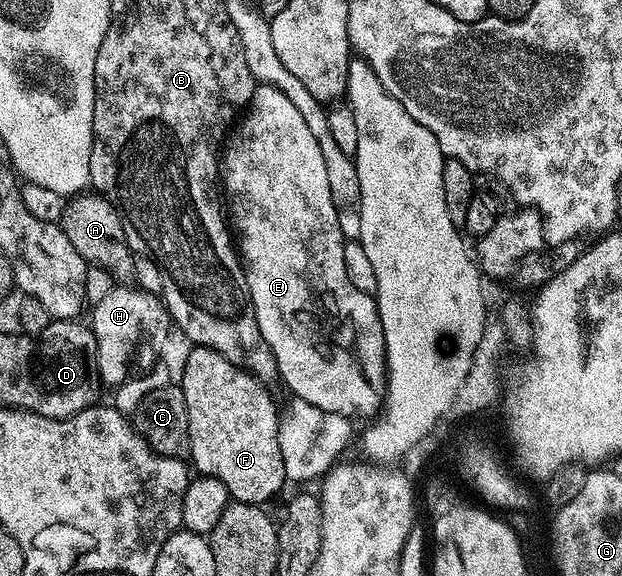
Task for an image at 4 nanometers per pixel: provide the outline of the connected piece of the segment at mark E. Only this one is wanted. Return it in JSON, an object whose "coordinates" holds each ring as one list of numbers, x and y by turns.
{"coordinates":[[256,86,251,95,251,101,245,108,245,114,238,120,238,123,239,128,232,135,230,132,221,151,221,187,222,190,223,187,227,190,225,207,229,212,229,227,237,240,237,254,243,264,243,272,247,275,247,288,251,294,251,303,255,306,257,329,261,329,261,337,265,337,265,345,269,345,277,361,279,379,292,391,290,394,294,398,309,401,309,405,317,405,317,409,325,409,325,413,337,413,348,417,374,416,383,406,387,385,385,337,381,329,381,317,374,295,361,293,361,289,356,289,353,281,349,281,345,273,343,260,345,240,337,225,337,209,329,193,329,177,325,170,325,157,321,157,321,145,317,145,317,137,313,137,309,125,305,125,305,117,301,117,297,105,293,105,293,101,289,101,289,97,285,97,285,93,281,93,281,89,276,87]]}

